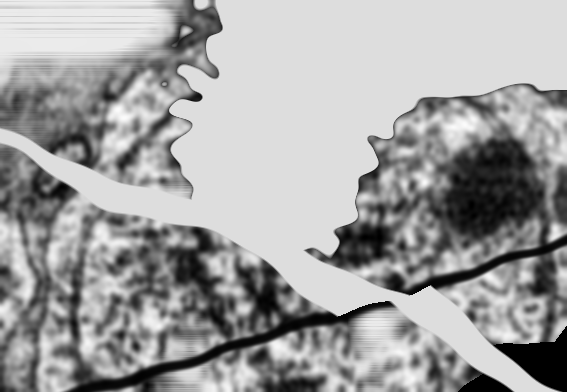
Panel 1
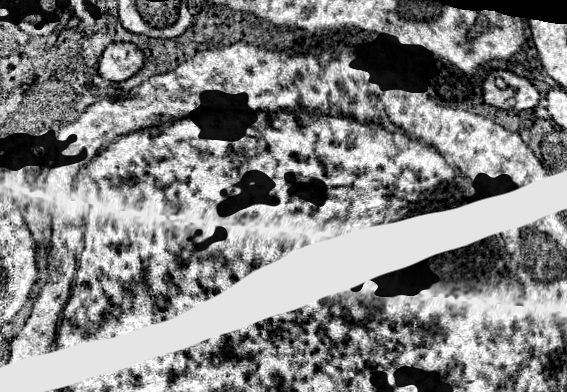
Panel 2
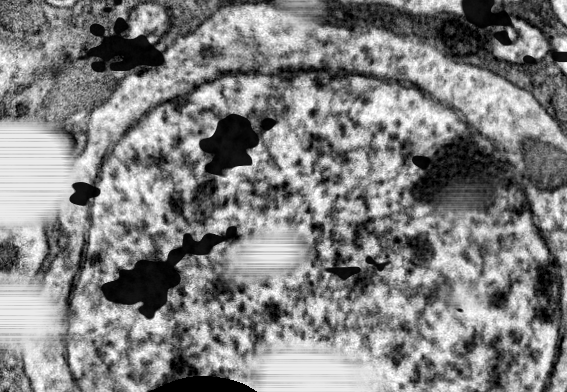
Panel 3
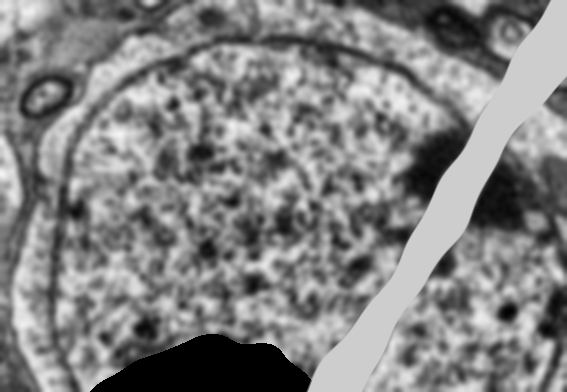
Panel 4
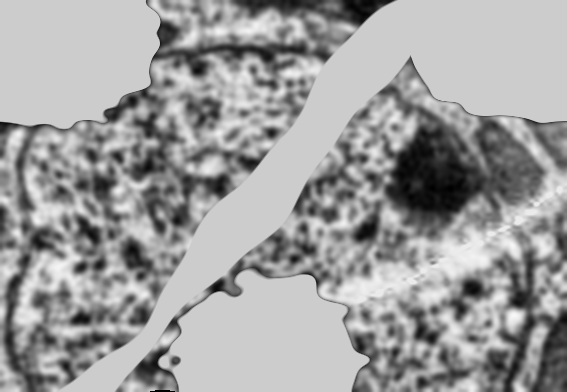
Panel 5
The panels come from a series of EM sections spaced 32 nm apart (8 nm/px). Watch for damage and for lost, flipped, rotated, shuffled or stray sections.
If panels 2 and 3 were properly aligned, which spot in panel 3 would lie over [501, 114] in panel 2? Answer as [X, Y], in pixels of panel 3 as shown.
[512, 70]

